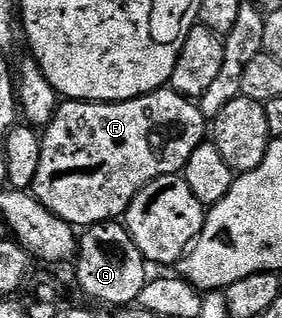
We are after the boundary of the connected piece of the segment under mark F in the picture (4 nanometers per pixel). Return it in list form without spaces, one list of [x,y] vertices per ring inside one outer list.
[[[161,88],[143,94],[141,98],[131,98],[125,102],[74,102],[64,100],[56,107],[56,114],[53,115],[52,121],[43,127],[42,137],[40,139],[40,155],[38,156],[38,168],[34,172],[34,180],[30,187],[32,197],[37,198],[46,209],[54,216],[66,220],[73,228],[87,228],[97,225],[100,222],[110,222],[113,220],[123,219],[124,213],[128,211],[128,205],[132,203],[132,198],[150,180],[158,176],[167,174],[180,174],[184,165],[190,160],[190,152],[198,148],[201,142],[206,138],[206,119],[204,113],[200,111],[199,105],[191,98],[184,98],[180,93],[171,88]]]

